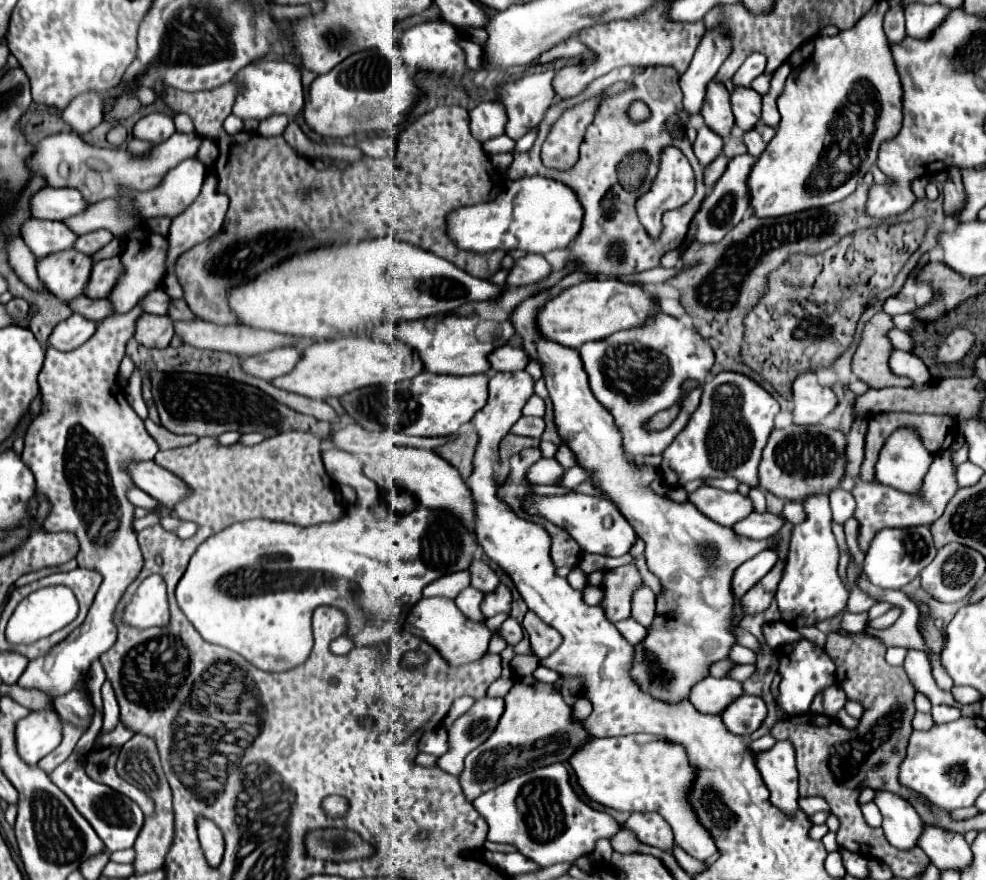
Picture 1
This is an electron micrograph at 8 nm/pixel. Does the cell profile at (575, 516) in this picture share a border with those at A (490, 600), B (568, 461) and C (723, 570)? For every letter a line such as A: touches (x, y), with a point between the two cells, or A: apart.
A: apart
B: apart
C: touches (620, 513)

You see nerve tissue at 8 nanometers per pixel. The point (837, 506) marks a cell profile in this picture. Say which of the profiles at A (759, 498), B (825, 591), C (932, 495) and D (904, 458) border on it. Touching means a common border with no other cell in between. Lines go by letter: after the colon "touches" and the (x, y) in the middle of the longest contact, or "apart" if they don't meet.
A: apart
B: touches (830, 508)
C: touches (855, 505)
D: apart

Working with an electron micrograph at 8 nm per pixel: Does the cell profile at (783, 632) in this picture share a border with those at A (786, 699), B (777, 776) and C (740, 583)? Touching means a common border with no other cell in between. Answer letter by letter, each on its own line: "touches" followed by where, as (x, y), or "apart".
A: touches (789, 643)
B: apart
C: apart

